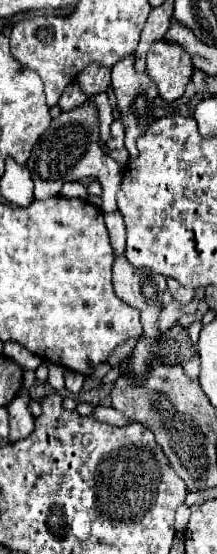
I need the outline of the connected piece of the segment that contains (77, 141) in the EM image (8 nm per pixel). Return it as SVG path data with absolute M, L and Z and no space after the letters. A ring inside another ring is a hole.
M86 102L70 112L62 112L50 122L46 132L36 140L28 168L34 180L34 196L46 200L58 196L64 182L74 182L86 176L94 176L102 184L102 212L116 212L116 192L120 190L122 166L114 162L100 146L98 132L98 108L92 102Z

